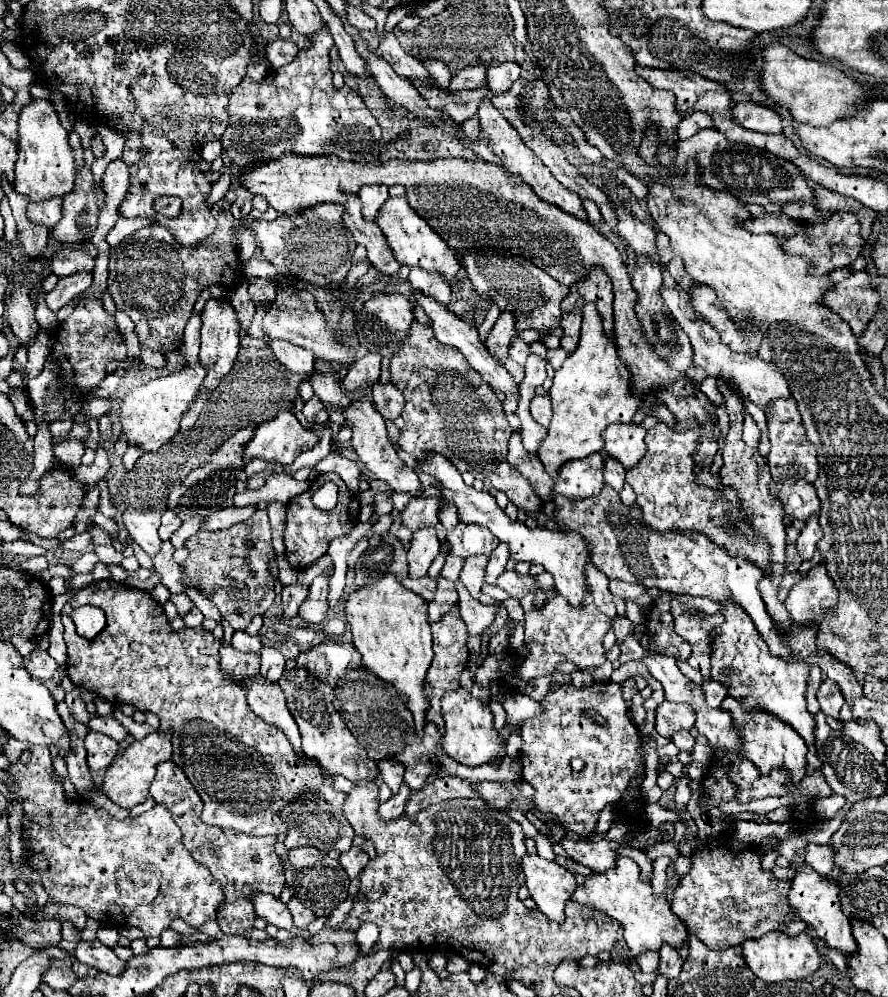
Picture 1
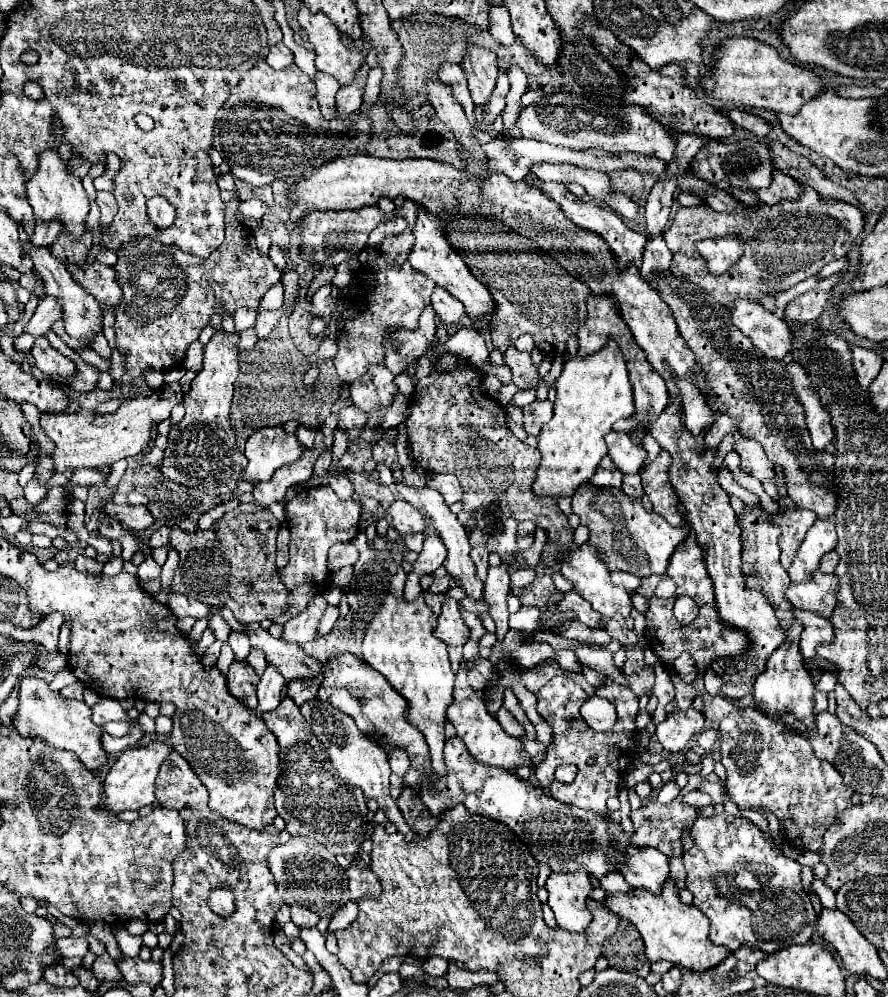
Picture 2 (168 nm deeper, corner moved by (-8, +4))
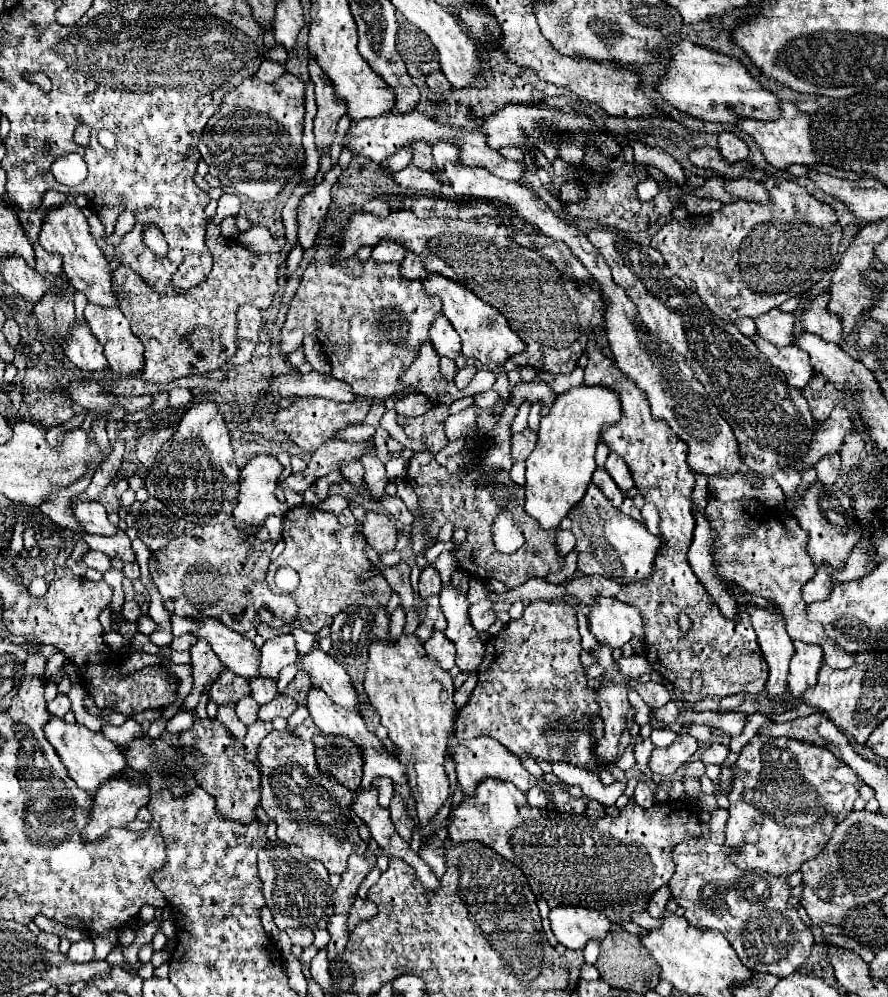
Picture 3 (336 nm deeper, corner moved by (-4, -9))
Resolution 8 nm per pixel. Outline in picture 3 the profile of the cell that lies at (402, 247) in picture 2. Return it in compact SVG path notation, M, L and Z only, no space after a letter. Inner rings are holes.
M406 251L406 257L402 259L400 269L402 269L402 277L410 277L410 279L426 277L426 269L414 251Z

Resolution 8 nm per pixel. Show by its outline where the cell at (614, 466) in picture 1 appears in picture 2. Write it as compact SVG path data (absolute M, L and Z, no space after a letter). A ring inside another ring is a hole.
M626 474L624 476L624 482L622 482L622 492L630 498L640 498L644 494L642 490L642 482L640 482L640 476L638 474Z

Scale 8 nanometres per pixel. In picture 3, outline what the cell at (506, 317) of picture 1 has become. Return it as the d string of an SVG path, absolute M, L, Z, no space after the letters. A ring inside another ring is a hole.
M516 383L512 389L512 397L510 403L506 405L506 409L502 411L502 415L498 417L500 421L512 421L516 417L518 407L524 402L544 403L544 405L552 405L552 401L556 399L556 393L546 385L546 383Z

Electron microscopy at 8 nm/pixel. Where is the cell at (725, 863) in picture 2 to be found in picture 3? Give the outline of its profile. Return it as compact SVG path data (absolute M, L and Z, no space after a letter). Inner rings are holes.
M716 809L710 813L708 837L682 841L674 849L676 873L668 883L672 897L686 909L684 915L694 927L720 931L750 971L786 977L808 959L814 935L798 911L788 905L792 891L788 877L758 869L738 869L728 859L732 851L734 849L724 843L722 809Z

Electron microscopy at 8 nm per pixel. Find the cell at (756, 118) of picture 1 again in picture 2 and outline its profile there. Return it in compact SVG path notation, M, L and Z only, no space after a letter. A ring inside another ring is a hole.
M732 110L728 114L728 118L732 120L734 126L738 126L738 128L742 128L742 130L754 134L754 136L766 136L770 132L770 124L764 118L752 116L752 114L744 112L744 110Z

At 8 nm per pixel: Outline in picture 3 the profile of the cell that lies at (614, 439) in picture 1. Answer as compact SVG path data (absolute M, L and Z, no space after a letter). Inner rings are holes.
M610 453L608 459L606 459L604 469L610 473L610 477L616 481L616 485L618 485L618 489L620 489L622 493L626 493L630 487L634 487L634 479L630 477L632 473L630 473L626 461L624 461L620 455Z

